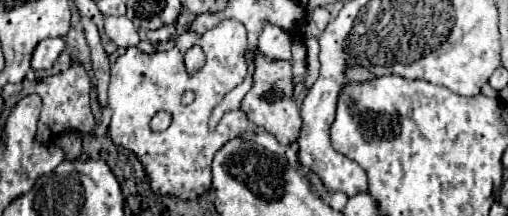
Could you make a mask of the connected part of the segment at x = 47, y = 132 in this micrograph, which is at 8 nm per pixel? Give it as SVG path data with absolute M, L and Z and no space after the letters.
M73 64L69 70L59 72L55 76L49 76L45 80L39 80L35 84L35 92L43 100L39 124L37 124L37 136L35 140L39 144L47 144L47 140L57 138L59 132L73 132L77 130L79 134L91 134L97 126L95 116L91 114L89 108L89 92L91 92L91 78L83 64Z

